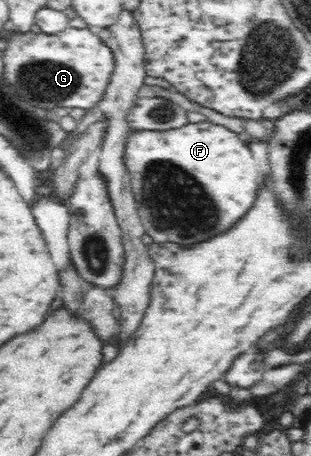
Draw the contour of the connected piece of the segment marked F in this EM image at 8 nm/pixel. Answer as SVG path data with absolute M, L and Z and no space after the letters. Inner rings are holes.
M210 122L164 131L132 131L124 162L147 234L156 243L196 244L229 229L244 216L258 190L254 154L238 133Z

